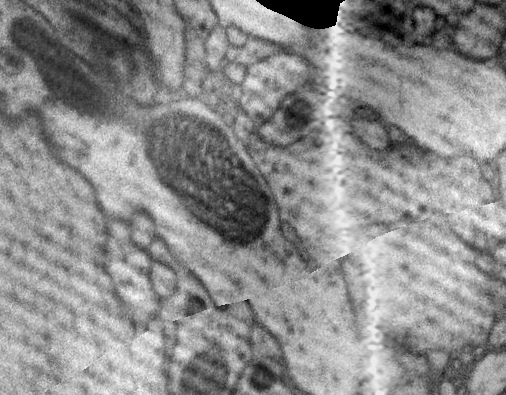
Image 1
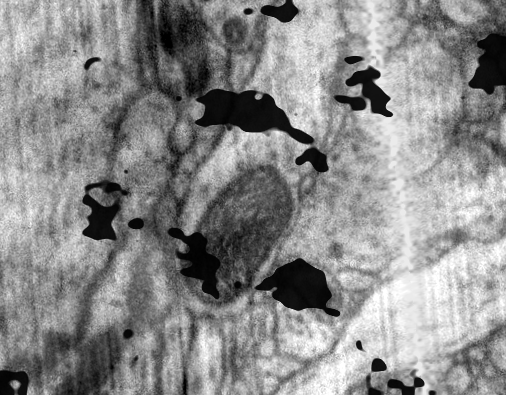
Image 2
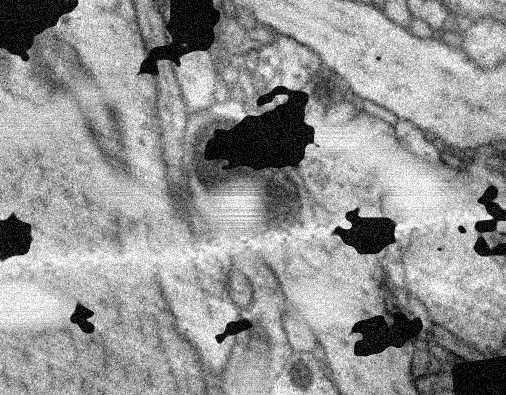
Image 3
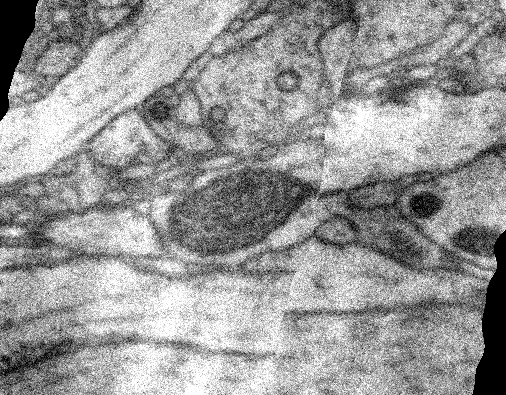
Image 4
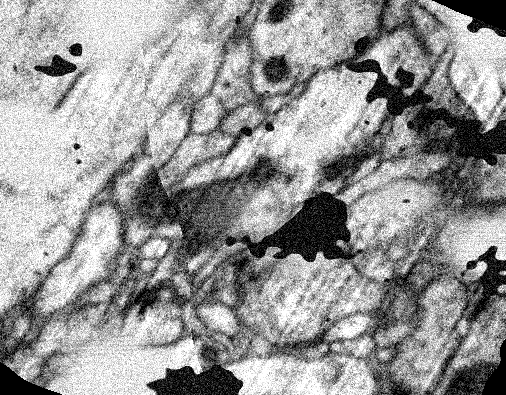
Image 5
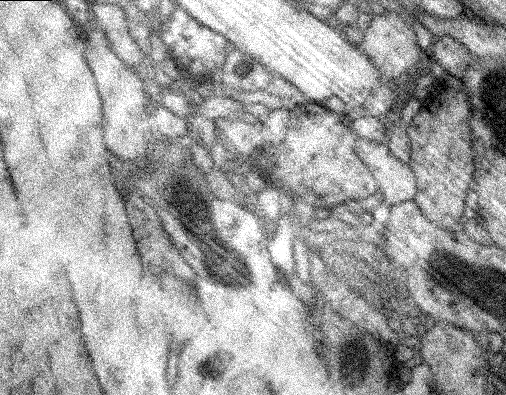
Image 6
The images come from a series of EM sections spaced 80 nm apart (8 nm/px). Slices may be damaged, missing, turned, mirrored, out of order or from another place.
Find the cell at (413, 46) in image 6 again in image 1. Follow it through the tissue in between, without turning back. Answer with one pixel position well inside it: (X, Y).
(479, 36)

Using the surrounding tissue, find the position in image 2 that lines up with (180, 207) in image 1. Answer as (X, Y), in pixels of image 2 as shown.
(201, 214)

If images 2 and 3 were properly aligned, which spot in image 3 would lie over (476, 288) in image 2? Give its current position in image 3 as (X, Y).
(468, 102)

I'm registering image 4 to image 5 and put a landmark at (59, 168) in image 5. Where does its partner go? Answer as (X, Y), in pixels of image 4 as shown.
(177, 311)

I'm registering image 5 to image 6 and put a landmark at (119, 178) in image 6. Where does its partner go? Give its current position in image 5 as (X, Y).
(127, 175)

